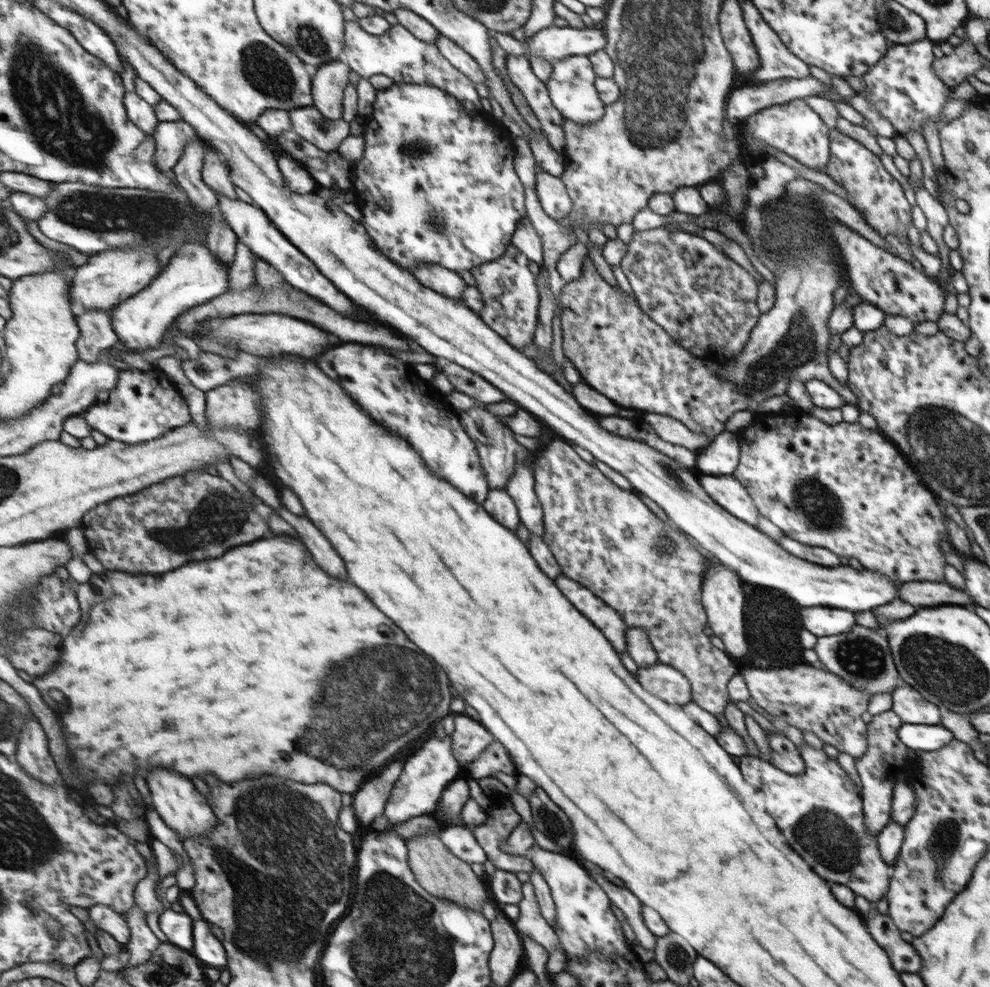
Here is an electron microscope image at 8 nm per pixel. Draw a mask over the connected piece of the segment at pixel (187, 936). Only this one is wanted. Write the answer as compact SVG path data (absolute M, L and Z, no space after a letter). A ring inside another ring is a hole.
M167 909L159 916L159 926L169 942L189 952L194 950L194 922L191 916L184 912L179 913L175 912L175 910Z

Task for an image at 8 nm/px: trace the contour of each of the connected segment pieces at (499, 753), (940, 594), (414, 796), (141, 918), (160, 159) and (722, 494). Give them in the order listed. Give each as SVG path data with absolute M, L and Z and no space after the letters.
M493 742L487 751L481 753L479 758L472 762L468 770L468 777L477 781L483 778L494 777L496 772L517 776L512 759L509 758L505 748L499 742Z
M912 581L897 587L897 598L911 606L937 606L937 604L967 604L971 602L965 591L953 590L943 582Z
M445 735L443 738L433 737L421 750L419 754L411 756L404 763L403 775L399 777L399 781L395 783L391 796L387 801L384 812L387 820L392 824L401 824L413 816L421 816L421 814L431 814L436 810L439 800L443 796L443 792L449 784L457 778L461 772L462 766L453 754L453 746L451 746L451 735Z
M137 905L124 914L132 932L131 940L127 944L130 954L128 966L141 966L145 964L152 958L154 952L161 944L161 940L147 926L145 914Z
M185 120L160 122L154 132L156 138L156 164L165 172L173 172L184 155L186 144L192 141L196 130Z
M698 474L700 485L705 489L710 497L723 508L725 512L731 513L739 520L747 524L757 524L757 508L753 506L753 501L745 487L733 475L703 475Z

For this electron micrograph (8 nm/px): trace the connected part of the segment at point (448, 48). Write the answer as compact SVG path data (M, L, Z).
M439 34L436 45L441 52L451 61L451 64L466 74L473 82L487 86L487 78L482 66L461 45L453 39Z

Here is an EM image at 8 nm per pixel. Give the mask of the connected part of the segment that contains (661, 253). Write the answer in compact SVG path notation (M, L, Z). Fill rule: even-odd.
M663 227L641 230L632 233L619 267L627 278L639 307L690 353L721 366L740 358L748 335L756 326L755 322L758 322L759 312L755 308L757 284L741 266L722 254L717 247L697 235L681 230L667 232Z

